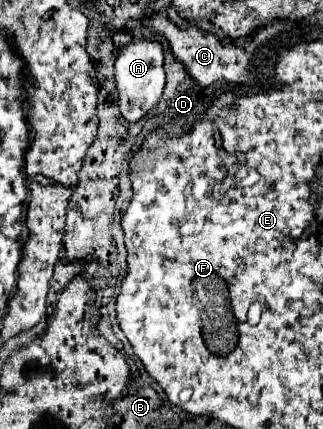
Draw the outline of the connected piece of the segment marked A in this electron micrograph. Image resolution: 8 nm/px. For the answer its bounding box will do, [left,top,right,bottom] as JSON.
[114,40,164,122]

